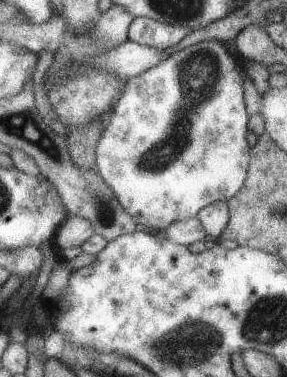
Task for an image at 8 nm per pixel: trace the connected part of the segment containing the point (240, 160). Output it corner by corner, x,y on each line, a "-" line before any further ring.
204,40
174,53
158,67
151,69
141,76
129,79
128,87
123,98
110,113
111,122
103,133
97,149
99,172
114,188
123,206
132,214
136,223
144,224
150,231
166,231
172,224
190,220
214,202
226,202
243,188
250,175
251,149
246,141
248,133
248,114
246,113
246,86
244,85
245,71
242,57
236,58
236,53
228,47
228,43
220,40

